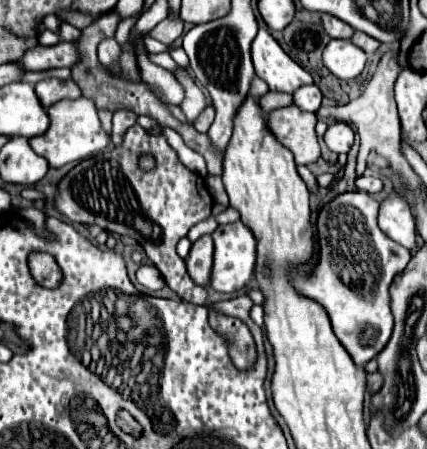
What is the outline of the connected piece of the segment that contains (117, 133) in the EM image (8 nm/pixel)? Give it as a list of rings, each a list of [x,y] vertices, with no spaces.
[[[118,111],[114,113],[112,119],[112,143],[120,145],[124,133],[136,123],[136,113],[134,111]]]

